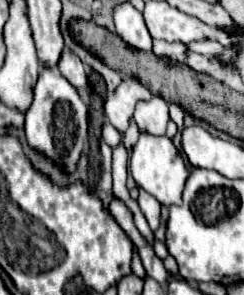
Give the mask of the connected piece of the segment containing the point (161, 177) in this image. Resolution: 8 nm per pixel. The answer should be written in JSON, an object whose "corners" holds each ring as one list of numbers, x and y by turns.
{"corners":[[141,134,137,144,133,146,129,170,131,170,131,176,135,178,135,182,139,184,139,188,153,194,161,204,165,204,165,206,181,204,181,192,183,192,183,186,185,186,185,180,189,174,187,174,181,154,177,152,177,148,173,146,173,142,167,136]]}

